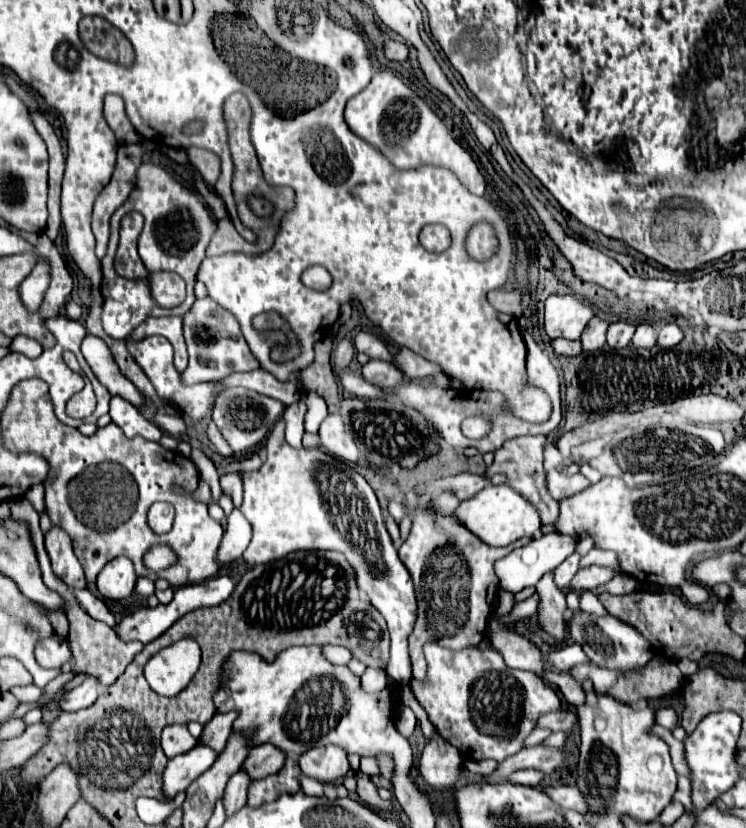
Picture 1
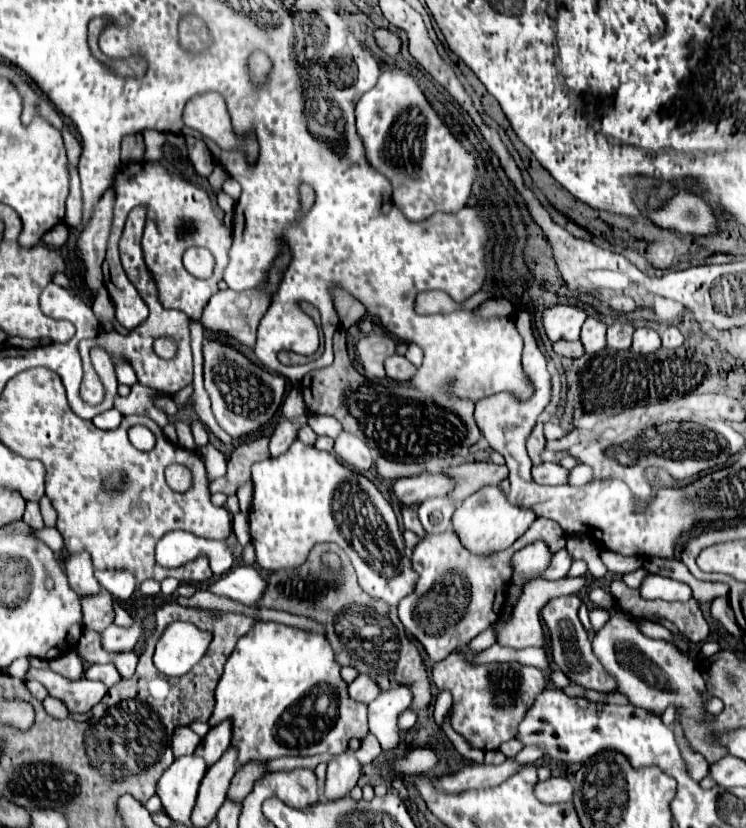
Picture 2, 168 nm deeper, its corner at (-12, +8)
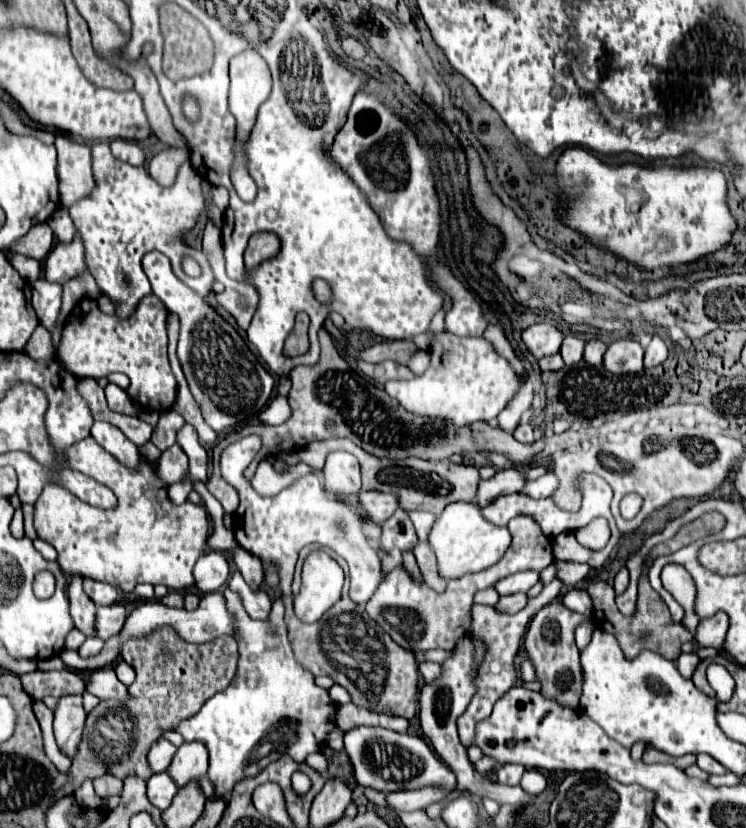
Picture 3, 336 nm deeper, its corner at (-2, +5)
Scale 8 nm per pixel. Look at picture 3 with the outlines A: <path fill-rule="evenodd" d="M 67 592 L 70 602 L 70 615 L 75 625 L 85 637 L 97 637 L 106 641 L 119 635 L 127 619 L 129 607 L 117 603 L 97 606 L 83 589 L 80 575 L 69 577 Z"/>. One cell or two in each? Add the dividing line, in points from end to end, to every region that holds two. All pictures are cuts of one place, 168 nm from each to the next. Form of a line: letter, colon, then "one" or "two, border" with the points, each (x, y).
A: two, border (97, 606), (94, 623), (97, 636)

